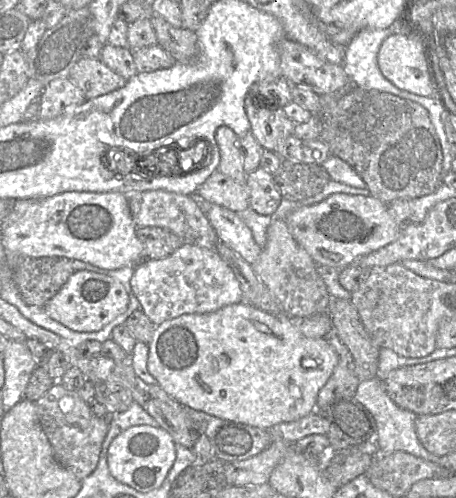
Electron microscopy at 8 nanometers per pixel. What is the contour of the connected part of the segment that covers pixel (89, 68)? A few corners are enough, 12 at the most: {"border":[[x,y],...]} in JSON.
{"border":[[82,57],[68,78],[86,100],[127,83],[99,58]]}

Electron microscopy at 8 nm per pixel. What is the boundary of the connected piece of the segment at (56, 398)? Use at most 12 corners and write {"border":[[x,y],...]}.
{"border":[[57,382],[35,402],[57,462],[97,468],[109,424]]}

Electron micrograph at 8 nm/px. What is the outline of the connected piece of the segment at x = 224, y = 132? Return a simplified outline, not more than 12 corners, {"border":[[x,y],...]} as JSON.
{"border":[[220,126],[215,140],[219,171],[245,183],[239,137]]}

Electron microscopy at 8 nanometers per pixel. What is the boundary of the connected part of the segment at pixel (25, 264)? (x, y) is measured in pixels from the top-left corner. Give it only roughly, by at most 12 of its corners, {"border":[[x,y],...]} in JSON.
{"border":[[65,257],[22,258],[13,283],[43,308],[75,272]]}

